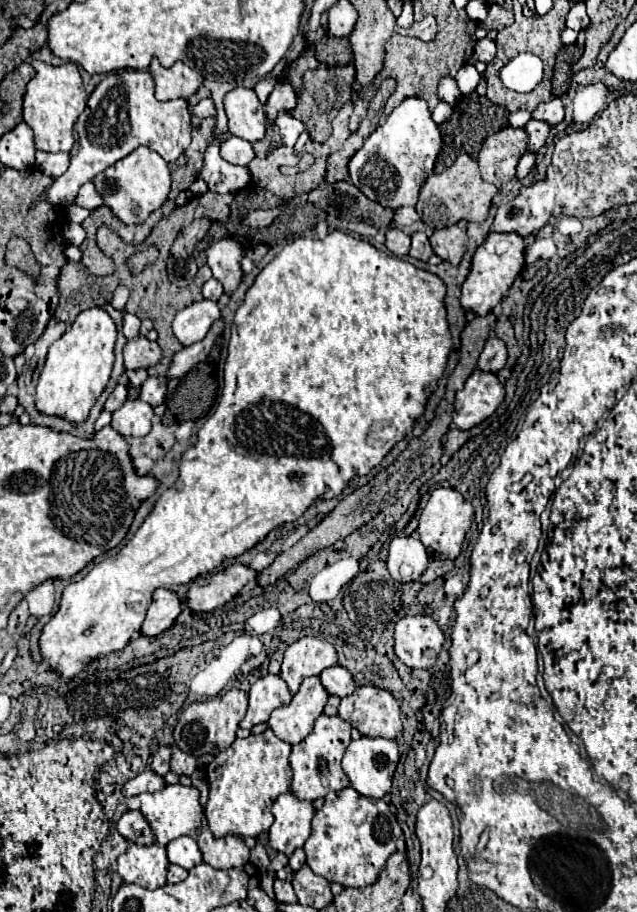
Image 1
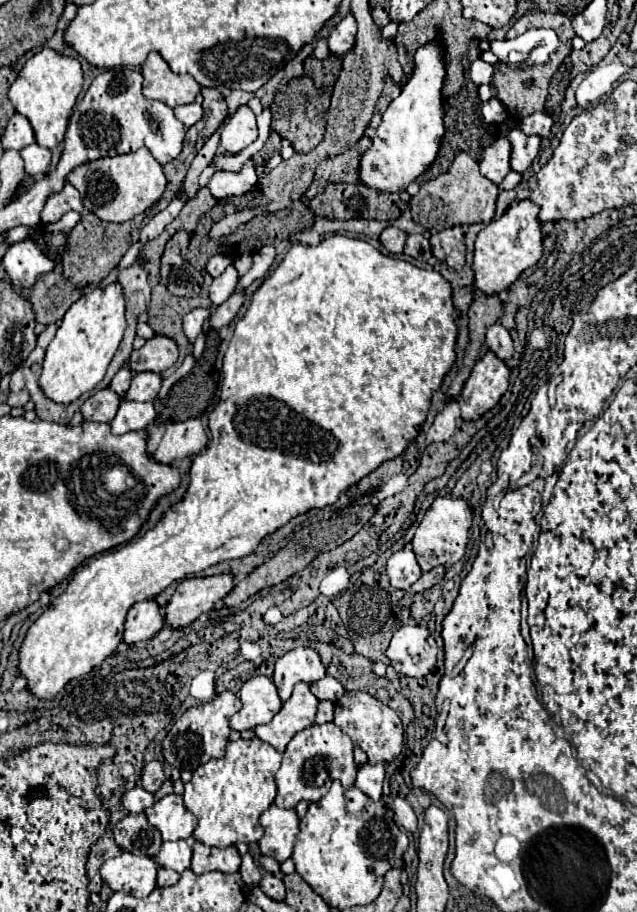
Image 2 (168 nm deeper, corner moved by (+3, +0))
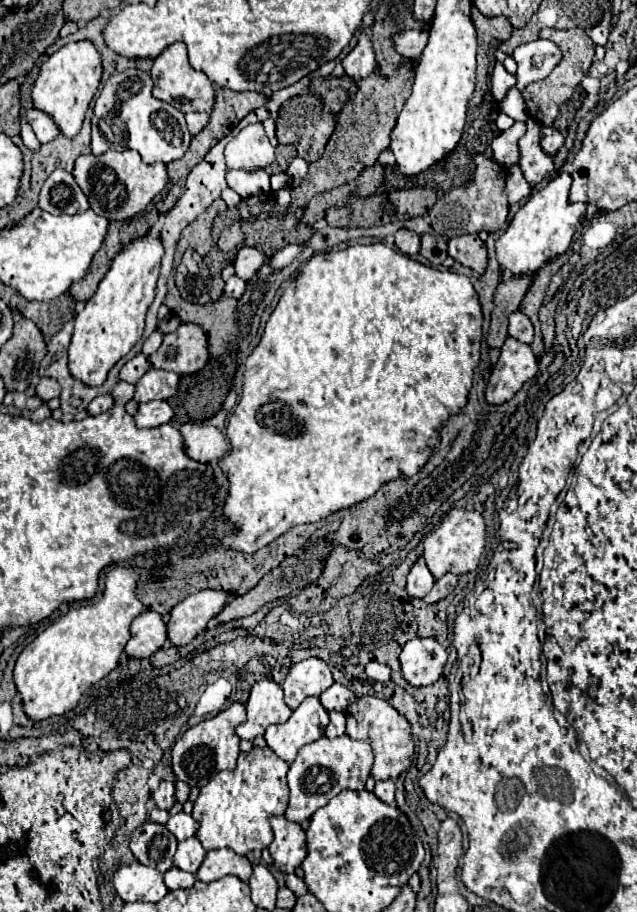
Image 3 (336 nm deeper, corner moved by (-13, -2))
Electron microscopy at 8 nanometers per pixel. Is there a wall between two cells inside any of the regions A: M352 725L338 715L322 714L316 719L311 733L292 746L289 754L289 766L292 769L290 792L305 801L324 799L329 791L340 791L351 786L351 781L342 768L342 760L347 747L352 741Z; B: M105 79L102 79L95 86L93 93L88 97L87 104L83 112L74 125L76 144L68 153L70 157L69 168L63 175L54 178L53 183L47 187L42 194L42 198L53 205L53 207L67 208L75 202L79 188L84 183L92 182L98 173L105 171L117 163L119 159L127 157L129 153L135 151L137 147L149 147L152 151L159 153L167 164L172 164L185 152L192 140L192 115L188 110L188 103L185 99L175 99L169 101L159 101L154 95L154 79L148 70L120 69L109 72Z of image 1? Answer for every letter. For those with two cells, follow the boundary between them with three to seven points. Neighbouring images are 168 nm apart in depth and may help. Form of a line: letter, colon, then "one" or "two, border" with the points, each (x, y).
A: one
B: one

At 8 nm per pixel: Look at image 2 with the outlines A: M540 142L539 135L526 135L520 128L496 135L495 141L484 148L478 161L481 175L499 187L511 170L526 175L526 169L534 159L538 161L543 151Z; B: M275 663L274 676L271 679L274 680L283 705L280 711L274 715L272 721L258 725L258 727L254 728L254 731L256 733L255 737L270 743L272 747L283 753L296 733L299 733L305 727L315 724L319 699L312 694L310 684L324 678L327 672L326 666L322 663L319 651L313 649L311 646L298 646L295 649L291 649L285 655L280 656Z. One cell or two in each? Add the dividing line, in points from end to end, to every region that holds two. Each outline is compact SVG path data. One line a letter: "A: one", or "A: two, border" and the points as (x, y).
A: two, border (507, 134), (511, 145), (509, 154), (509, 166), (511, 169)
B: two, border (309, 684), (299, 681), (293, 687), (288, 698), (283, 702)

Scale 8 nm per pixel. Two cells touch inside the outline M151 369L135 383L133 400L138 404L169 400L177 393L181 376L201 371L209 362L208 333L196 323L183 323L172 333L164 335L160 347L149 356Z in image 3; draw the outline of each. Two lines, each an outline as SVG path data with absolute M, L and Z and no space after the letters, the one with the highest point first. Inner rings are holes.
M183 323L172 333L164 335L160 347L149 356L151 367L164 369L178 376L192 375L201 371L209 362L208 333L196 323Z
M151 367L138 383L135 383L133 400L138 404L155 400L169 400L177 393L181 376Z

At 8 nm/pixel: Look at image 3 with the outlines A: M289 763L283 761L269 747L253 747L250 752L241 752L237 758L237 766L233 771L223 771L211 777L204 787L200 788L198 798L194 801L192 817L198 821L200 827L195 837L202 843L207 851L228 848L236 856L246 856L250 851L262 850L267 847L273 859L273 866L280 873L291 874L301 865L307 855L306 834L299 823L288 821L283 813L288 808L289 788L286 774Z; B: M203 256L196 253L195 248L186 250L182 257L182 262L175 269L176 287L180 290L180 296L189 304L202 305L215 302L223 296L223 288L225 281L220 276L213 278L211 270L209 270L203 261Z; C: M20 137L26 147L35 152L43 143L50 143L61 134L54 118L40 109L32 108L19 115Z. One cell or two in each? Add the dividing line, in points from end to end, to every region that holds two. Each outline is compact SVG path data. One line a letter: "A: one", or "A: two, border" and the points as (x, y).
A: two, border (282, 816), (273, 815), (268, 819), (273, 838), (267, 847)
B: one
C: two, border (22, 113), (35, 137), (41, 143)

